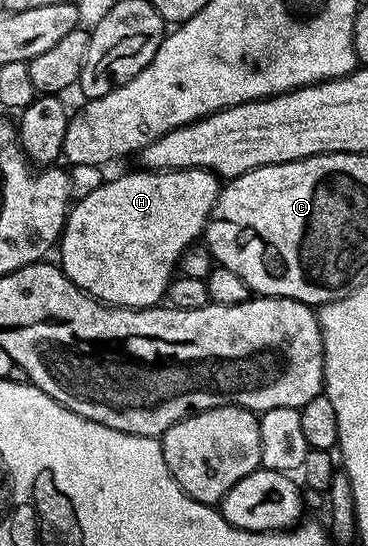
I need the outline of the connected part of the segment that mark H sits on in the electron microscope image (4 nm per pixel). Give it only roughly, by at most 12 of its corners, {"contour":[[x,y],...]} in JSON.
{"contour":[[136,170],[72,204],[59,266],[110,307],[155,307],[219,194]]}

